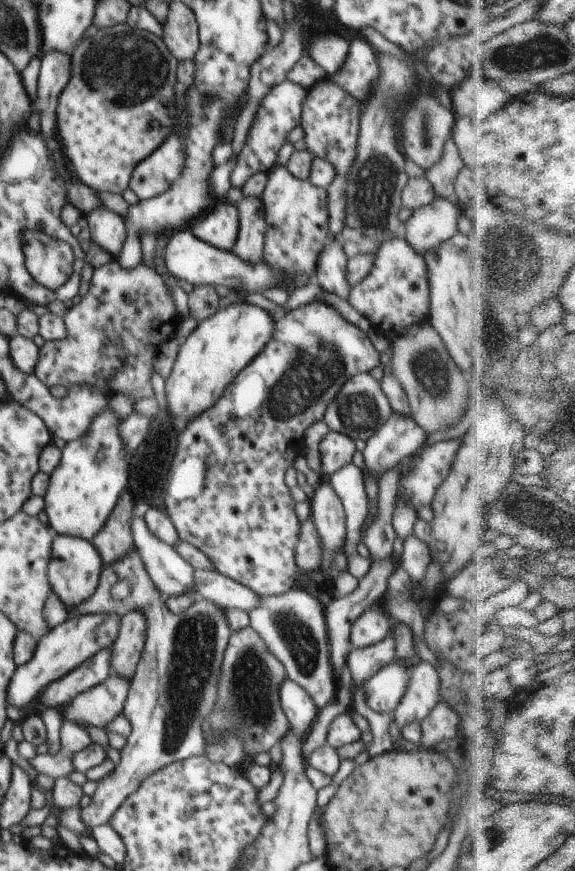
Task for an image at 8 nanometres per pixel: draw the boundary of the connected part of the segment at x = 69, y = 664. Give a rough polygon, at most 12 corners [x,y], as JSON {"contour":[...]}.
{"contour":[[118,614],[69,616],[37,641],[6,701],[22,710],[118,638]]}

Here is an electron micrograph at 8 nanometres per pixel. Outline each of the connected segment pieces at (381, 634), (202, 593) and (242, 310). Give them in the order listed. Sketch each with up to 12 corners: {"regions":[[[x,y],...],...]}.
{"regions":[[[374,608],[352,623],[354,649],[378,644],[391,622]],[[193,569],[198,596],[250,612],[260,597],[216,570]],[[232,302],[199,320],[165,380],[185,424],[224,396],[276,323]]]}

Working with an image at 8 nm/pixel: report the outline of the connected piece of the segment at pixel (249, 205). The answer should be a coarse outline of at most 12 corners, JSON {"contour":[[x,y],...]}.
{"contour":[[244,197],[232,252],[263,261],[267,231],[263,201]]}

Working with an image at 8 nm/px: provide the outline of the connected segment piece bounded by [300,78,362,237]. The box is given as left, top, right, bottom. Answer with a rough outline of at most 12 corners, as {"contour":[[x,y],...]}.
{"contour":[[330,78],[308,90],[306,150],[330,162],[329,232],[346,228],[361,103]]}

